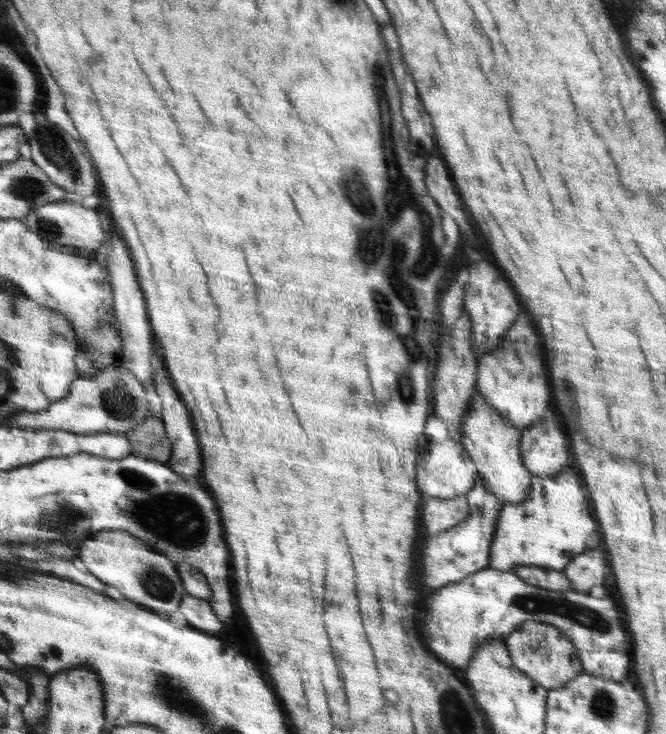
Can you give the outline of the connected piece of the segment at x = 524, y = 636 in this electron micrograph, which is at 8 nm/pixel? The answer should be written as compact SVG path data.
M526 621L504 636L504 641L514 667L548 691L563 688L584 673L572 641L559 628Z

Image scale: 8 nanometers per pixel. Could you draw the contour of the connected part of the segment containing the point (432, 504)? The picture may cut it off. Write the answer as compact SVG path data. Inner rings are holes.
M465 496L450 499L427 499L420 508L420 525L428 536L454 528L469 515Z

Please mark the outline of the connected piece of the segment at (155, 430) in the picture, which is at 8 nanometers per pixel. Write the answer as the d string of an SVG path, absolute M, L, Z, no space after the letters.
M150 415L125 435L131 444L132 455L156 458L158 462L165 464L171 458L172 443L167 437L165 424L160 419Z

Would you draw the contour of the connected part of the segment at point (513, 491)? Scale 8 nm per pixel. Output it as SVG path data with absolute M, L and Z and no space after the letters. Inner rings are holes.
M477 390L463 418L461 443L476 466L479 478L504 505L522 502L529 496L533 474L524 467L519 447L522 430L512 426Z

